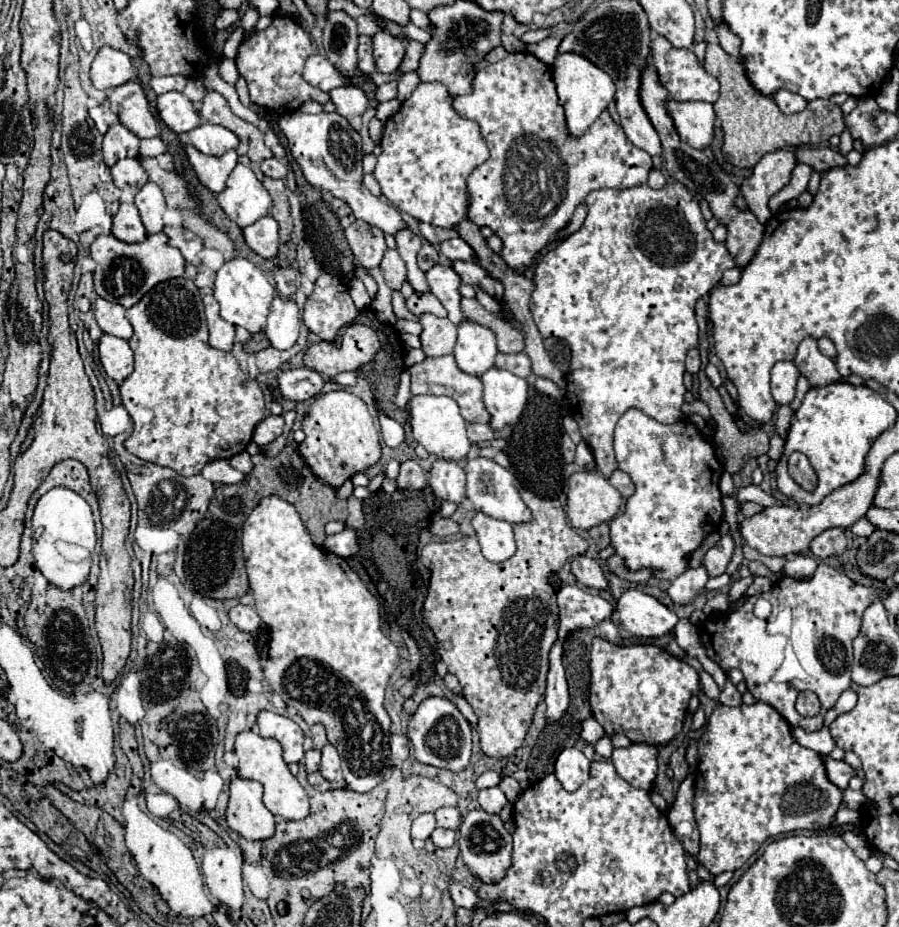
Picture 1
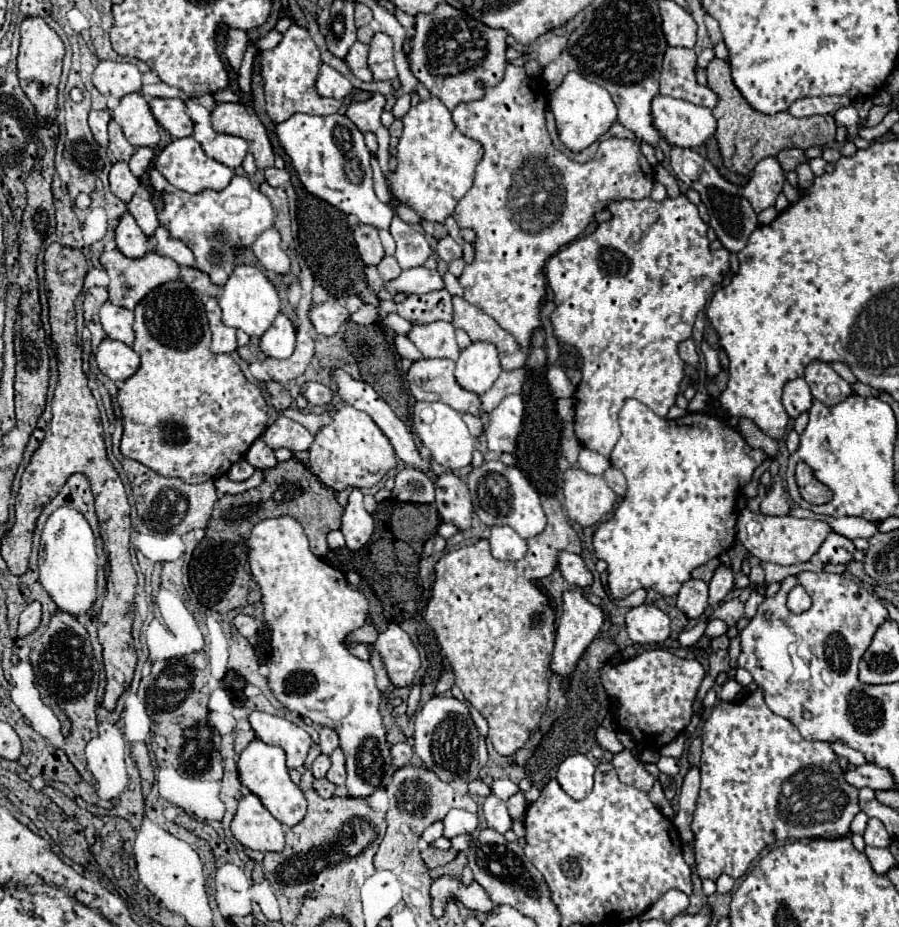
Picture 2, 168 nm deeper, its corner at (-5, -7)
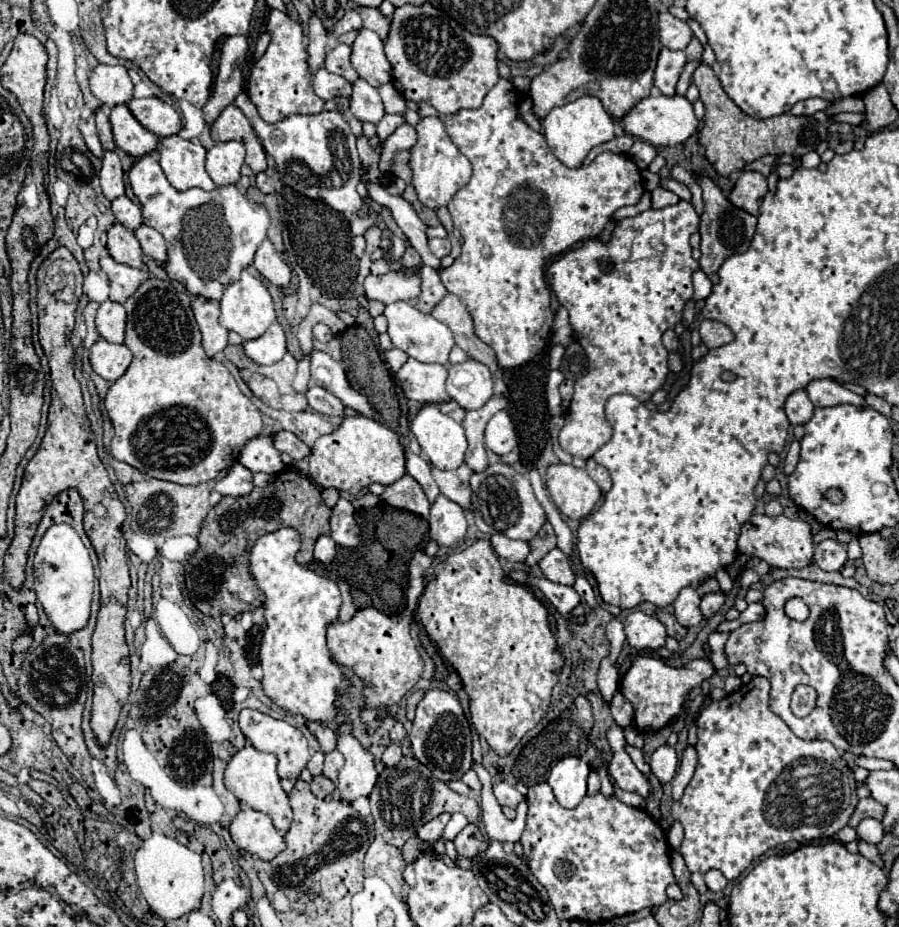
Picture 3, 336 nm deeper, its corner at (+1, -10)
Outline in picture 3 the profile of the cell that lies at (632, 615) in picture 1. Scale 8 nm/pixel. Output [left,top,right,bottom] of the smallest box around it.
[624,611,666,649]

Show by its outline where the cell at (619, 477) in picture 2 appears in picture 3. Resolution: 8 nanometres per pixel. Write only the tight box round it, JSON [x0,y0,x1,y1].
[584,459,612,493]

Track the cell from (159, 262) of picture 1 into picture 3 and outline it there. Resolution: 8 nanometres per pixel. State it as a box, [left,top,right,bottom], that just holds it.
[100,257,148,303]

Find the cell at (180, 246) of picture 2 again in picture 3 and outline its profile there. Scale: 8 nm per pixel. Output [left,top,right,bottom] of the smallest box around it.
[134,225,168,263]

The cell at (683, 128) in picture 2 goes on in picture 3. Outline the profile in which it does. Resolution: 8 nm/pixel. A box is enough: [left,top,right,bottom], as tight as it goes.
[616,95,698,145]

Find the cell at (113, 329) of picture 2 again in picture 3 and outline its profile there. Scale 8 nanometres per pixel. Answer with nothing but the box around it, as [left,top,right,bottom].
[96,301,126,343]

